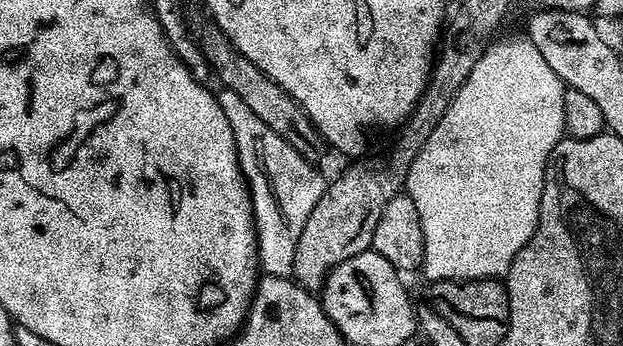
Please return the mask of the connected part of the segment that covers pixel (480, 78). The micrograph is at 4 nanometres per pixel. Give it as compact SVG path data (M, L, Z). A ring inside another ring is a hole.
M526 38L507 39L504 43L492 42L487 47L479 61L473 65L473 71L468 79L460 87L460 91L452 98L448 111L441 117L440 123L433 129L432 135L425 141L421 153L413 161L413 165L407 174L405 194L413 197L413 201L419 204L419 216L421 217L421 229L425 249L423 250L423 265L421 274L427 281L437 279L499 279L506 276L507 270L513 265L517 253L525 247L533 237L539 220L539 206L541 205L541 193L543 192L543 174L547 172L547 162L551 151L564 138L562 101L564 85L549 69L545 57L537 53L537 49Z

